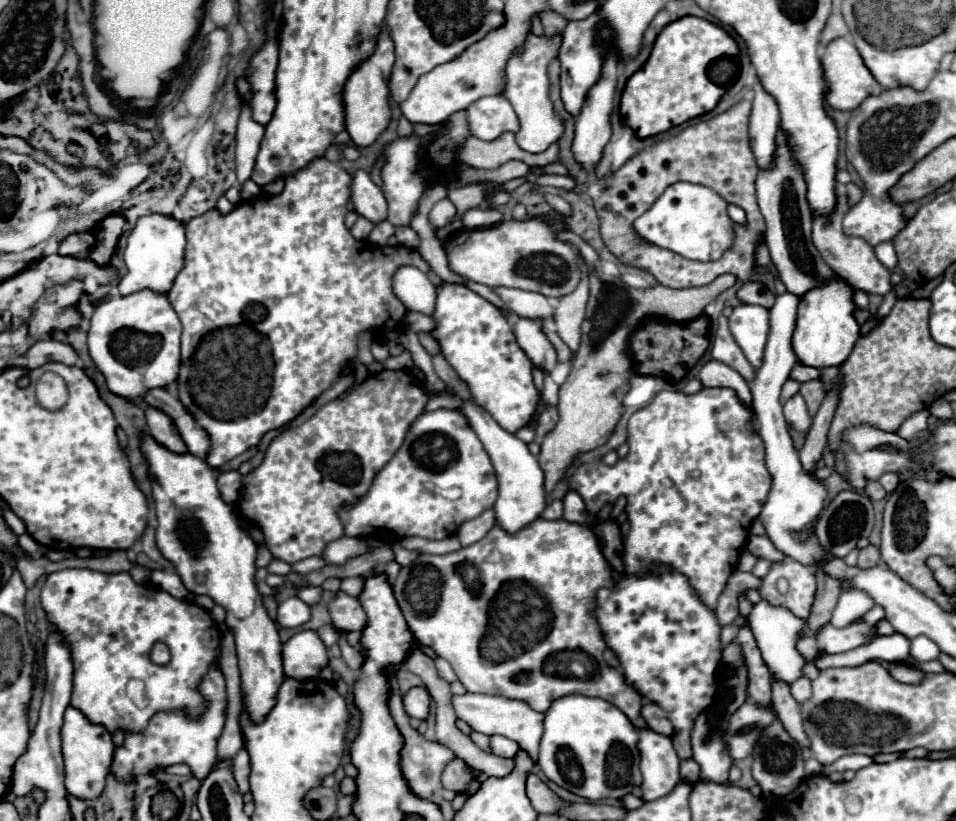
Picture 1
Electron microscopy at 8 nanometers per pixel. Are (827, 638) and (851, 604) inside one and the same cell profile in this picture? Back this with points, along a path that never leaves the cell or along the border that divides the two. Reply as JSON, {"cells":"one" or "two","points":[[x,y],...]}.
{"cells":"two","points":[[830,624],[838,629],[847,627],[850,623],[861,619],[875,605]]}

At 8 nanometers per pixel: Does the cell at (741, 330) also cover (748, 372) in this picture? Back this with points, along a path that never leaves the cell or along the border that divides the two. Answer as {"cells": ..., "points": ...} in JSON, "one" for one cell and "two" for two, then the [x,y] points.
{"cells":"two","points":[[728,318],[732,337],[736,340],[741,352],[744,353],[745,360],[748,360],[755,370]]}

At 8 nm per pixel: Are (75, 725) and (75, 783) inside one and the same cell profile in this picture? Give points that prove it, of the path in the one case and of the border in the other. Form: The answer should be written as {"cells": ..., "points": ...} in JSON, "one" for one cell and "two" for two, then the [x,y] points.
{"cells":"one","points":[[78,778]]}

